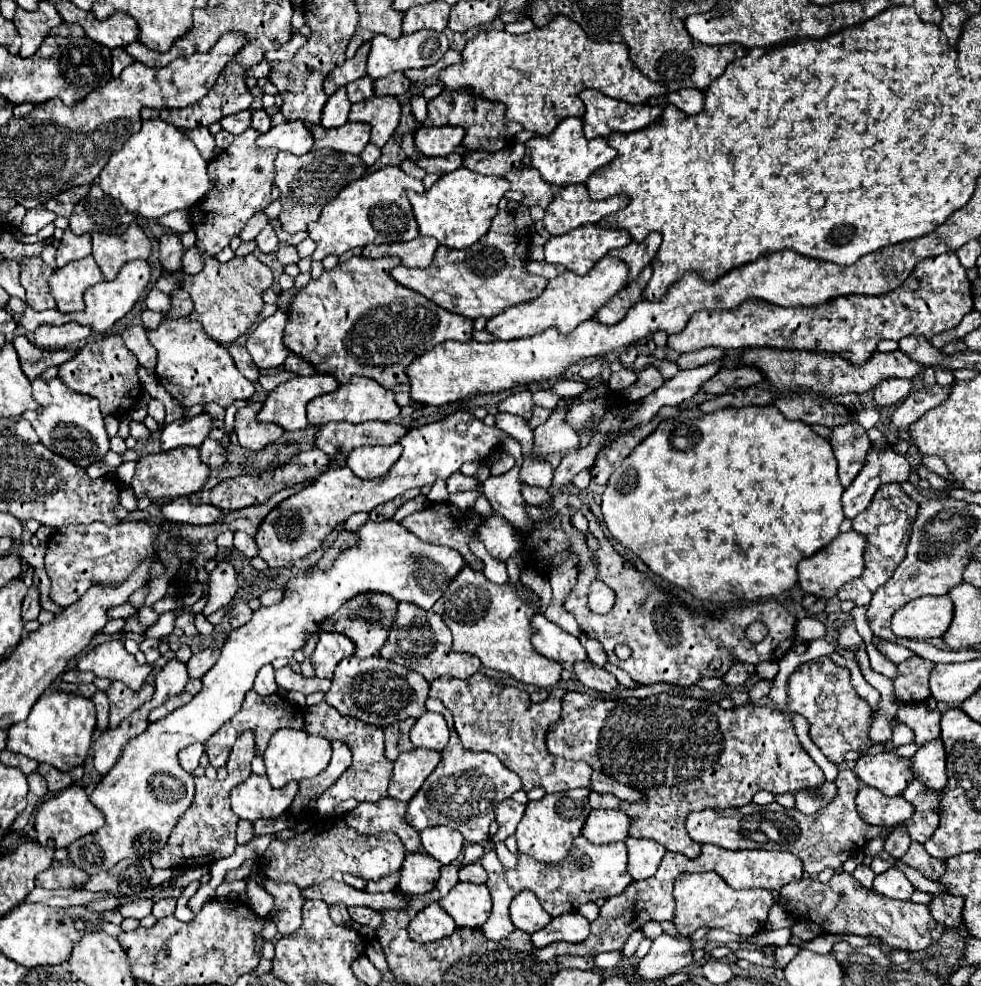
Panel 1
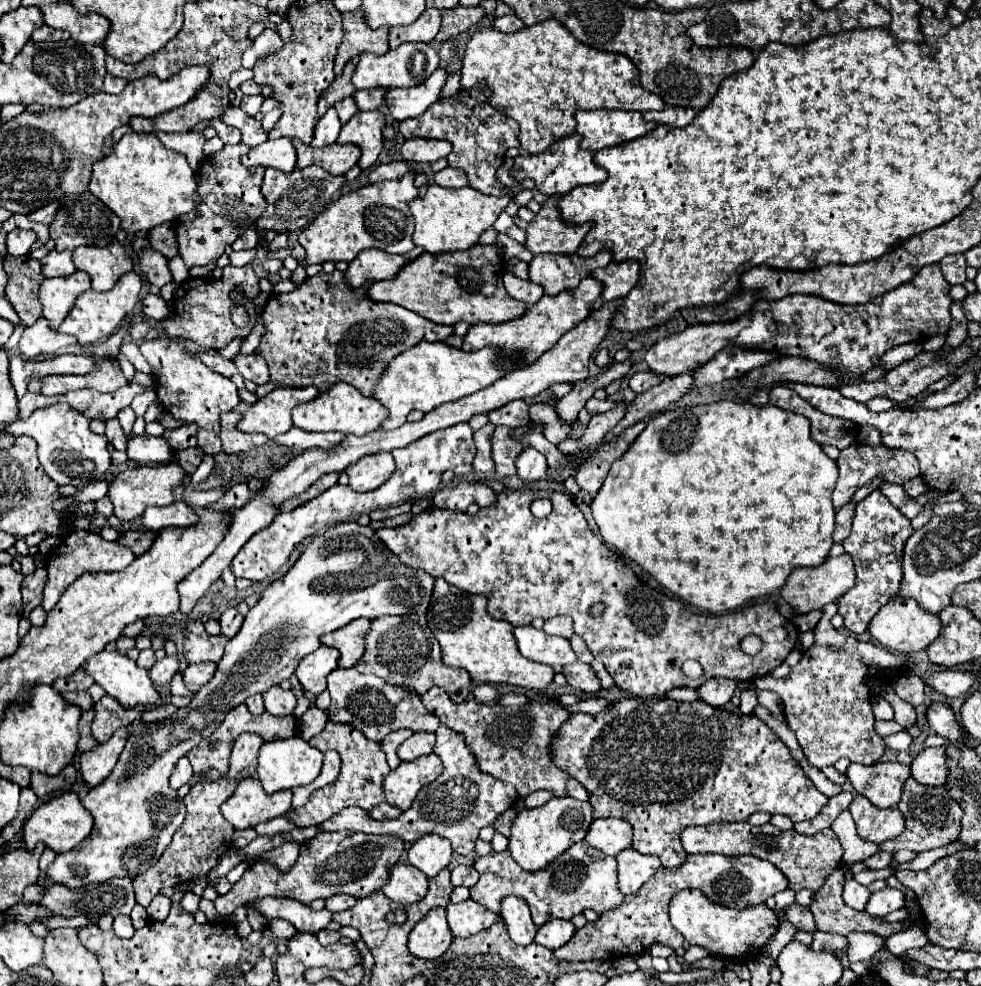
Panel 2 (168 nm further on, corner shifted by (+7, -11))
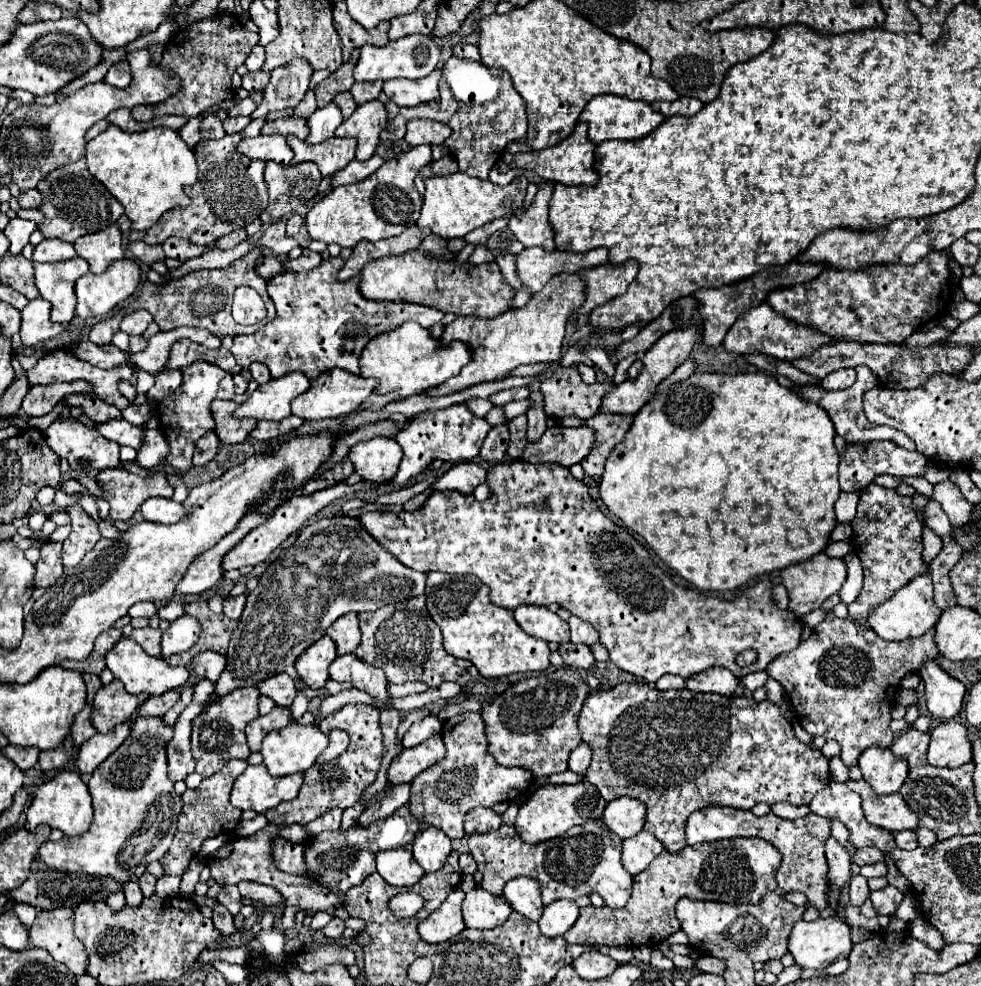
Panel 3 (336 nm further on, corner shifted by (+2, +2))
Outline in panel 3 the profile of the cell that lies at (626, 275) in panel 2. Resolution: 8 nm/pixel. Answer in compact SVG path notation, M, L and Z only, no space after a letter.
M627 260L619 266L607 262L599 268L585 268L583 272L579 272L587 282L587 300L577 310L577 314L589 314L593 308L623 294L627 286L635 280L637 268L637 260Z

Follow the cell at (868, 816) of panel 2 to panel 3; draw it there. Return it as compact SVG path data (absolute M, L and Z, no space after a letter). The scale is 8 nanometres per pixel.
M849 780L847 786L861 796L863 814L869 824L885 828L893 834L917 828L917 816L907 808L907 802L901 794L879 796L865 780Z

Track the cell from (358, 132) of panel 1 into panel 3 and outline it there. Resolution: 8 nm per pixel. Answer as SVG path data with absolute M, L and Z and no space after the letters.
M287 136L287 144L293 148L295 158L293 164L311 160L319 166L321 174L335 174L343 170L353 158L355 158L355 138L329 138L321 144L305 144L305 140L299 140L297 136Z

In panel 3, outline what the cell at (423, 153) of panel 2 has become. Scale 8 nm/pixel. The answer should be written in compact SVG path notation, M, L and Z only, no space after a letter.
M411 120L407 124L405 142L409 146L421 146L421 144L443 144L451 136L451 128L443 122L435 120Z

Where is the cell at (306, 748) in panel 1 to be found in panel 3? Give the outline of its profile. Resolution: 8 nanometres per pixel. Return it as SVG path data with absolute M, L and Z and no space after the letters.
M297 726L273 730L263 740L263 762L271 776L305 772L327 748L329 738L317 726Z

